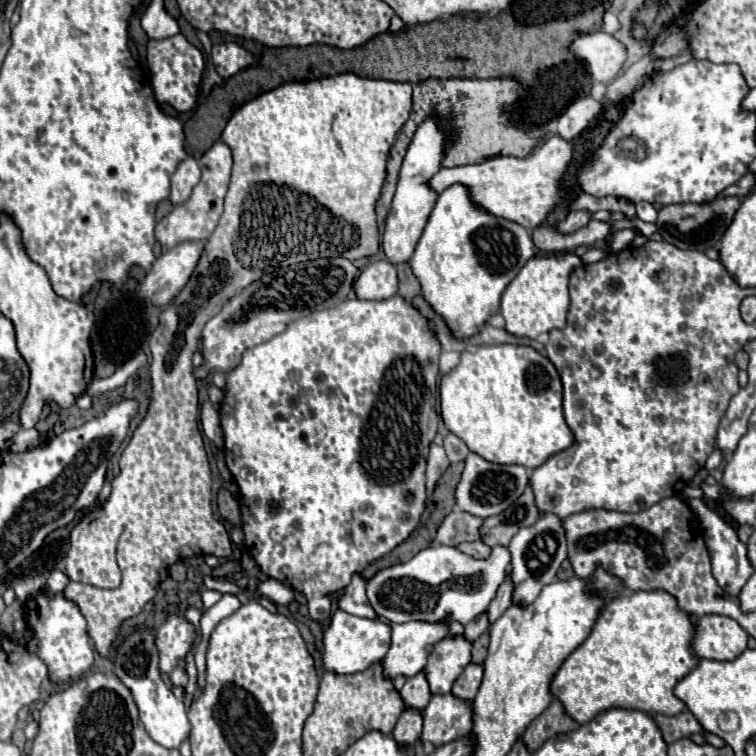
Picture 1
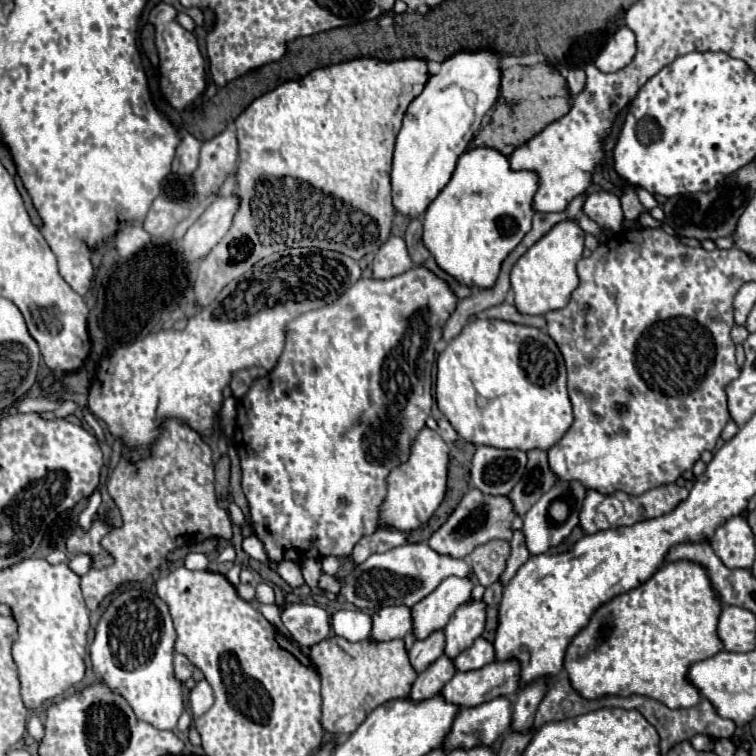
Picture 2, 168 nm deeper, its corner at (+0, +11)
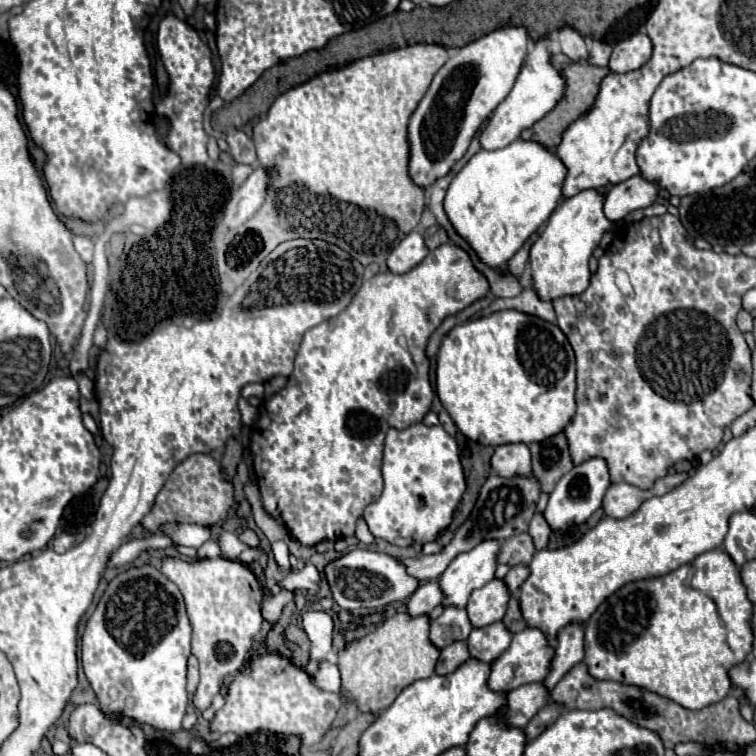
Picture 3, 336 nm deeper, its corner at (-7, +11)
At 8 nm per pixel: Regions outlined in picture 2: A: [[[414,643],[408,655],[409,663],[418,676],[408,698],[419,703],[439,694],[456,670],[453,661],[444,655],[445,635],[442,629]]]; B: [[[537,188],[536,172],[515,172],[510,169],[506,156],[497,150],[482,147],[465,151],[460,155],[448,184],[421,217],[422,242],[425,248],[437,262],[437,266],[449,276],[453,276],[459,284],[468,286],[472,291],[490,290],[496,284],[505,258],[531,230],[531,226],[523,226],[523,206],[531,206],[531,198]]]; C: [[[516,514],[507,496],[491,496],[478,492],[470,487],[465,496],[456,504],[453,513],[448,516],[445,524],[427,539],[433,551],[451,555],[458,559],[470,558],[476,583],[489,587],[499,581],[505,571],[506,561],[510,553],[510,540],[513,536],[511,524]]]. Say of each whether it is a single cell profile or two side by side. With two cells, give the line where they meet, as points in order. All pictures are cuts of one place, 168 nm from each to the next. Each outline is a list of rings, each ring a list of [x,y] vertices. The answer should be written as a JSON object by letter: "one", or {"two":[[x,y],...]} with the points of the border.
{"A":{"two":[[443,655],[441,654],[437,657],[418,675]]},"B":"one","C":{"two":[[509,541],[496,538],[480,543],[472,551],[470,558]]}}

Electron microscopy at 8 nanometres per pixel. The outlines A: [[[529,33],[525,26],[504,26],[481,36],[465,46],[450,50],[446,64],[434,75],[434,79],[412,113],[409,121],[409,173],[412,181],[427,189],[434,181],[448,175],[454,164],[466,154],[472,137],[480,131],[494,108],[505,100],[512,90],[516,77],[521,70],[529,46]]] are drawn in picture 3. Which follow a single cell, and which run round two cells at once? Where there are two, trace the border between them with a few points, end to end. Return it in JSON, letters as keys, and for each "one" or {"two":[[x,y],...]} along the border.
{"A":"one"}

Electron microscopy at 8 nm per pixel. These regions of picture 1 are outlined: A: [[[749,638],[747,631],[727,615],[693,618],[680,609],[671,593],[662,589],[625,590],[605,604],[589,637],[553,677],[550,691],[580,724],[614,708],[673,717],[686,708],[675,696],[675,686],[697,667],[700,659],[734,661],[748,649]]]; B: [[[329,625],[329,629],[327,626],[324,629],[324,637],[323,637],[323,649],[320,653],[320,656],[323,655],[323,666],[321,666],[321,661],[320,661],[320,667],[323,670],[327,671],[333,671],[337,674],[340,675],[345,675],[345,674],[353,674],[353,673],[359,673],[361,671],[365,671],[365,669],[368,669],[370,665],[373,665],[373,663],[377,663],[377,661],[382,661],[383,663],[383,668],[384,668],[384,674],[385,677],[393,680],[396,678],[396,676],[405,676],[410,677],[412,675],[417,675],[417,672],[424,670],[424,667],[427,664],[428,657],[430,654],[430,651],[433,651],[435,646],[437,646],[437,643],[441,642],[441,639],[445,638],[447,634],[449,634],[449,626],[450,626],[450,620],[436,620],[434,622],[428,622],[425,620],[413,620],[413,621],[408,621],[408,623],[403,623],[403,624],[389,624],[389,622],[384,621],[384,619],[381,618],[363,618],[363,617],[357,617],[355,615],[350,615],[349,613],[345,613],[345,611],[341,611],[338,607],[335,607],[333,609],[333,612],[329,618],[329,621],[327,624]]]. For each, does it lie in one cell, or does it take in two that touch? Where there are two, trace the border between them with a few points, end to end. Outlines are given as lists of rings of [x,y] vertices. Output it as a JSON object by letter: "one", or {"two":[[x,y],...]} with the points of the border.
{"A":{"two":[[695,619],[691,646],[694,654],[700,658]]},"B":{"two":[[392,624],[391,642],[382,660]]}}

